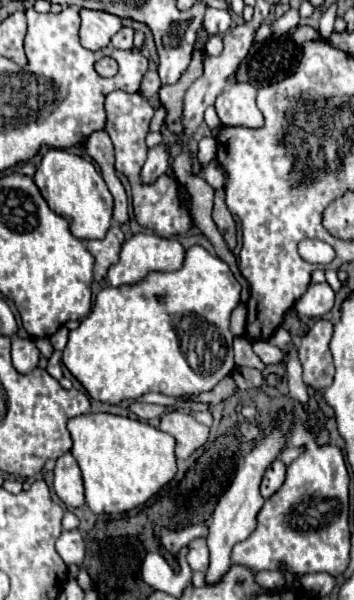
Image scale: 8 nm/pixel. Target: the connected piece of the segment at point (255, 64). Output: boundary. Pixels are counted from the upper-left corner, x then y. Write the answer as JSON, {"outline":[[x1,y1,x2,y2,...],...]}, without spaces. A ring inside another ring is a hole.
{"outline":[[304,26,304,28,296,28,288,34,270,36,264,42,256,42,250,48,250,54,242,60,242,64,236,72,236,82,248,82,254,88,260,88,260,86,268,86,268,84,274,84,274,82,280,82,280,80,288,78,290,74,296,72,298,62,300,62,302,44,308,42,308,40,320,40,320,34,318,34,318,30,314,30,310,26]]}

